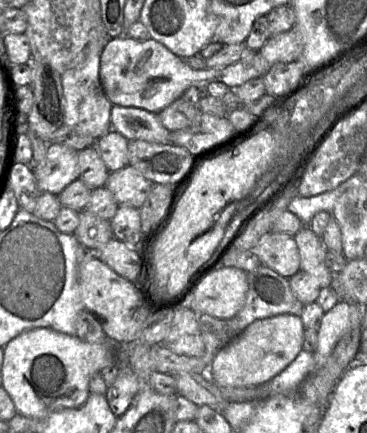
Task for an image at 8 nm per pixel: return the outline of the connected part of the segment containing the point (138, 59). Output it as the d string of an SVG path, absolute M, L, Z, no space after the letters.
M121 35L111 38L105 45L100 57L99 77L104 93L112 105L137 107L159 113L191 86L206 91L208 83L220 81L235 89L250 79L263 77L269 69L258 51L246 50L246 54L238 62L227 67L196 70L153 39L136 40Z

